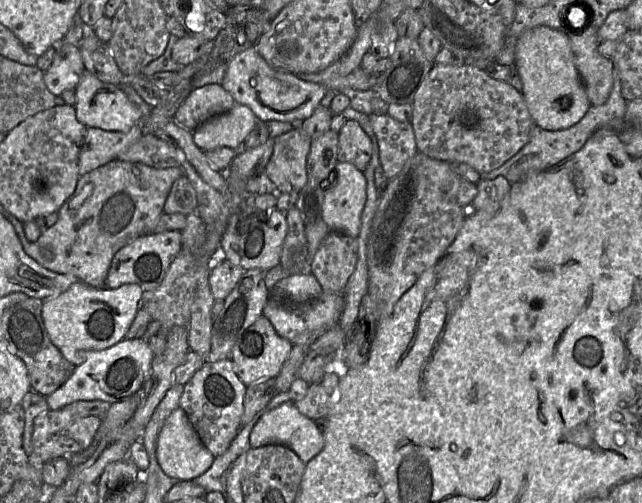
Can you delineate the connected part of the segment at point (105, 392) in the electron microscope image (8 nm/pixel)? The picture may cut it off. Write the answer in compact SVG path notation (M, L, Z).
M142 338L123 339L104 350L79 350L83 362L76 366L69 379L46 397L50 410L60 410L79 400L101 400L110 404L134 395L152 373L154 358L150 346Z

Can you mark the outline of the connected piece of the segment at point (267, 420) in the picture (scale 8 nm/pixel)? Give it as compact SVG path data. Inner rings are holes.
M289 401L264 414L251 431L251 448L268 444L285 445L292 449L304 463L308 463L323 449L324 436L321 427L314 420L303 415L295 404Z

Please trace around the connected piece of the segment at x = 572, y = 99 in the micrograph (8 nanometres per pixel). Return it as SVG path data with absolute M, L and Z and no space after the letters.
M547 26L525 31L517 40L514 72L522 82L522 95L534 122L543 129L558 131L579 122L591 103L574 62L566 32Z

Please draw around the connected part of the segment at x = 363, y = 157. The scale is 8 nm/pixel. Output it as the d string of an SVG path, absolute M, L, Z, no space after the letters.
M346 120L338 133L338 141L338 161L351 163L363 172L371 160L373 144L360 124Z

